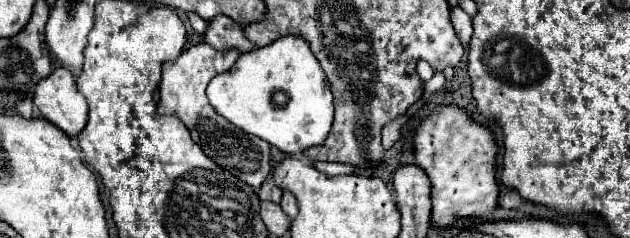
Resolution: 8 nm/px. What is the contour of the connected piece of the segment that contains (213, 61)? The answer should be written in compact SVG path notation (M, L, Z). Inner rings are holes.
M201 42L197 46L191 46L189 50L183 50L177 60L165 62L163 74L161 74L161 84L159 84L161 100L157 104L157 112L181 118L183 124L187 126L187 130L191 132L191 138L203 148L203 152L211 160L215 160L215 164L229 170L233 176L241 178L243 182L247 182L251 188L259 188L263 184L263 180L271 174L269 142L265 142L257 136L251 136L251 134L243 134L229 120L219 116L205 96L205 88L207 88L209 80L215 74L227 72L235 64L239 54L241 52L235 48L219 52L219 50L211 48L209 44Z

